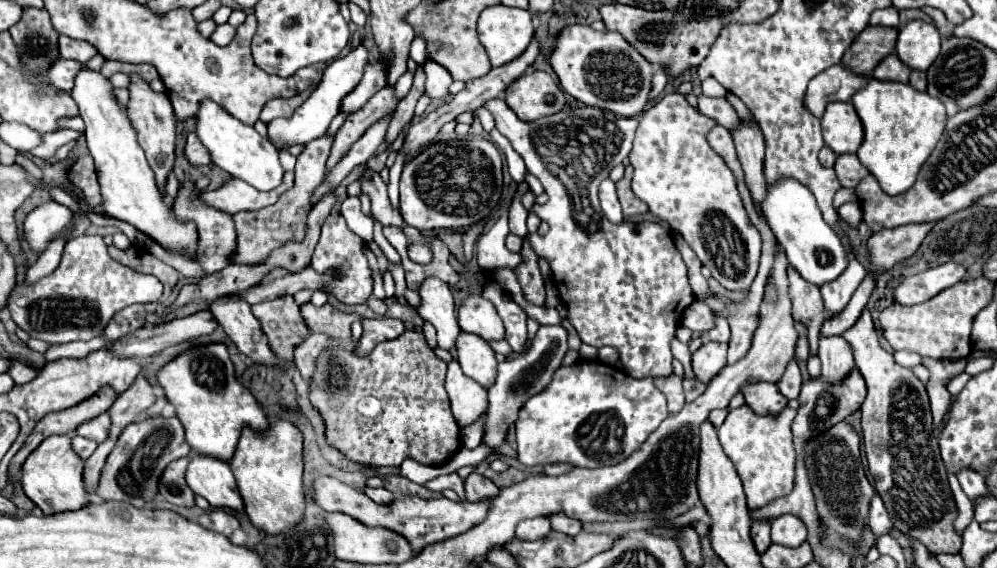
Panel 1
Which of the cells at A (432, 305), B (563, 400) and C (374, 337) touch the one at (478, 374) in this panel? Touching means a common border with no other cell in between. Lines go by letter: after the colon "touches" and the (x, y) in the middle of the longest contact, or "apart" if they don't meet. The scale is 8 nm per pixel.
A: touches (457, 341)
B: apart
C: apart

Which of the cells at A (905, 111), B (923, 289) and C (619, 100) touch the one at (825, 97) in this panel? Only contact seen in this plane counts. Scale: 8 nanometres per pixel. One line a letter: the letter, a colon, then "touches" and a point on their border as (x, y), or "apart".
A: touches (862, 88)
B: apart
C: apart

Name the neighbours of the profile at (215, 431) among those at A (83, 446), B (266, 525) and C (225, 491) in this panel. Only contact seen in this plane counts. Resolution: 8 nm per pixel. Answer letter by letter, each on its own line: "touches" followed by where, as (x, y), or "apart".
A: apart
B: touches (253, 432)
C: touches (210, 457)

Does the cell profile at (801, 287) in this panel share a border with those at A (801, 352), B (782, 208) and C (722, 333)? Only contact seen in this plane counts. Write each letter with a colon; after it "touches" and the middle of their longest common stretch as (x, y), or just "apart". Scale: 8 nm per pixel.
A: touches (806, 333)
B: touches (802, 276)
C: apart

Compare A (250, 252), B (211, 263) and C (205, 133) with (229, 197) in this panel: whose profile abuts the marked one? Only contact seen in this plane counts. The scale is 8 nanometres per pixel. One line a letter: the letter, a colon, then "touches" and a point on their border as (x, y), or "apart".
A: touches (273, 203)
B: touches (212, 206)
C: touches (259, 189)

